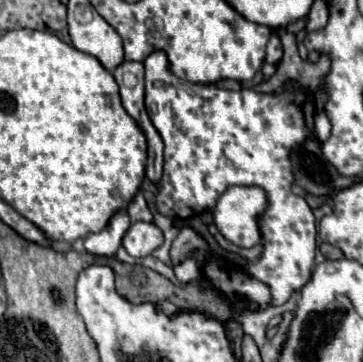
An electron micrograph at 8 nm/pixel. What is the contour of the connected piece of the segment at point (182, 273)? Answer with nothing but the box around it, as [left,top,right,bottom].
[174,257,200,283]

